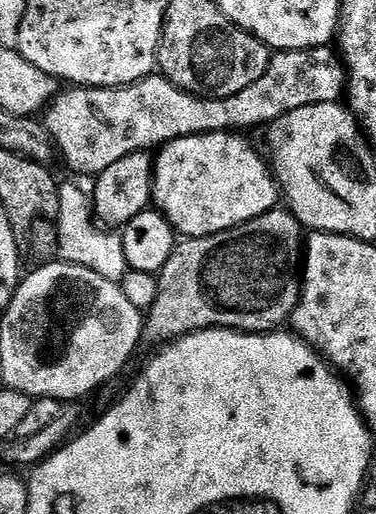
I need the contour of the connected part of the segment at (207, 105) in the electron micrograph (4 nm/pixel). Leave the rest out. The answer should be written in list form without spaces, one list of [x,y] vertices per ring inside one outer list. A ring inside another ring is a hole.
[[[331,47],[276,52],[268,63],[266,74],[262,74],[258,82],[246,86],[246,90],[238,90],[238,94],[230,98],[206,98],[183,92],[162,74],[153,74],[145,80],[121,88],[72,86],[67,90],[57,91],[52,97],[52,103],[42,113],[42,127],[52,139],[59,159],[61,156],[74,171],[95,178],[102,170],[106,170],[106,166],[114,166],[114,162],[126,158],[126,154],[156,150],[172,140],[187,136],[248,130],[244,128],[256,128],[259,124],[271,126],[278,118],[290,114],[290,110],[302,110],[302,106],[318,106],[322,102],[335,104],[345,95],[347,83],[348,73],[343,59]]]

